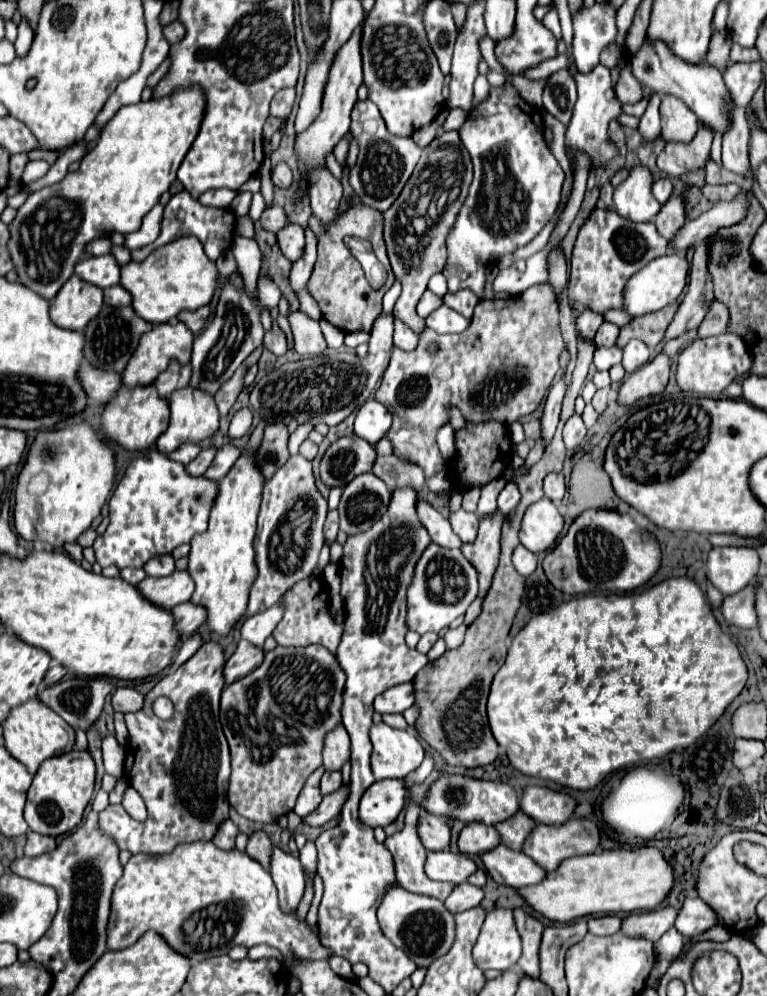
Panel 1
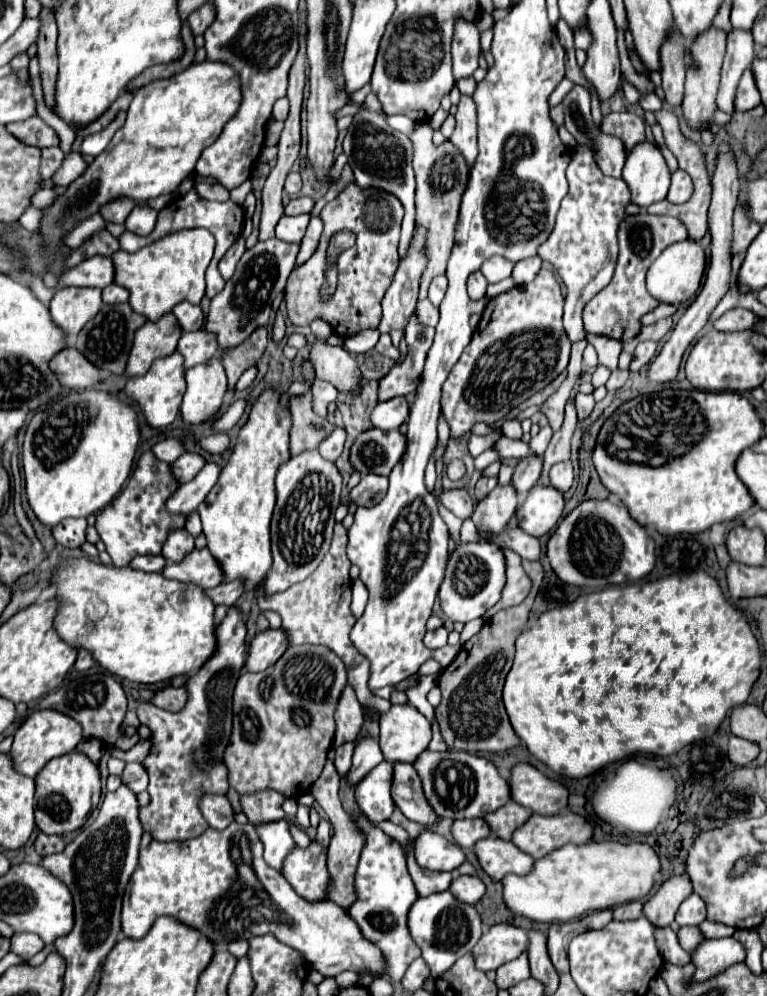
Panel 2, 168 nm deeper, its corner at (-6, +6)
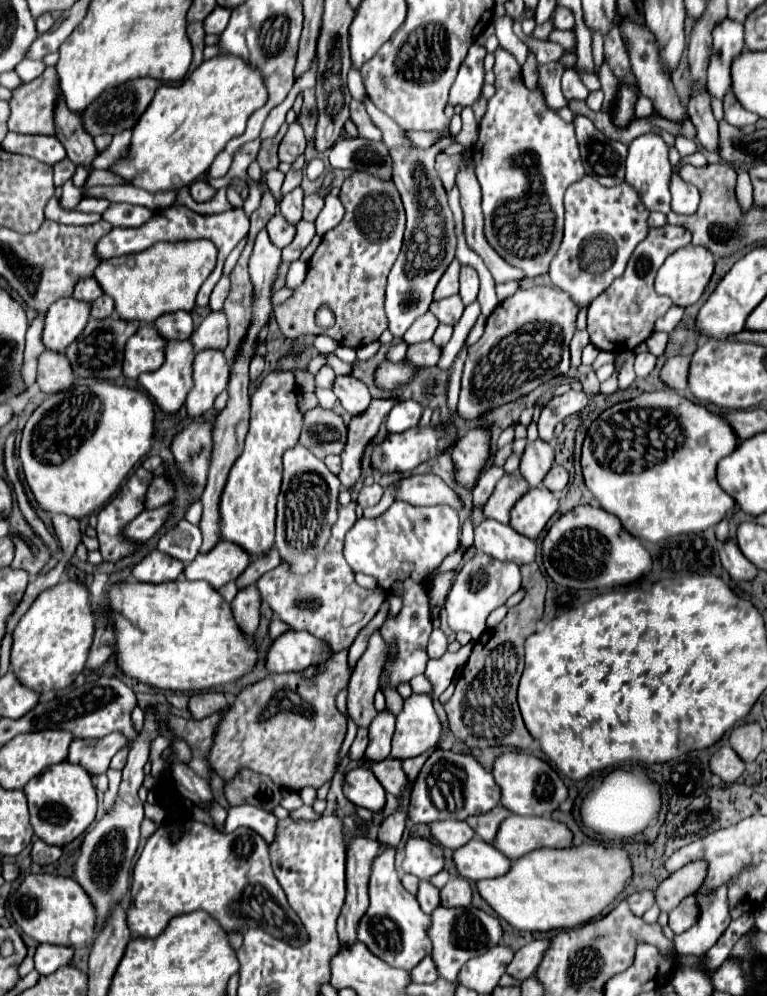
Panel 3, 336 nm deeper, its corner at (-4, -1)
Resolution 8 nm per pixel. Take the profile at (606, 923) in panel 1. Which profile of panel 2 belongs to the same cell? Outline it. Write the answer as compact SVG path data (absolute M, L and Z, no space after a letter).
M634 901L634 903L624 903L620 907L614 907L614 917L612 919L618 919L618 921L626 921L626 919L636 919L642 915L642 903Z

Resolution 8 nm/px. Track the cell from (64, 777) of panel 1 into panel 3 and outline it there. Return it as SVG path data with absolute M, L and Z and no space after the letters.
M60 762L46 768L40 776L34 776L26 786L24 794L30 808L30 824L34 834L54 846L70 844L78 838L96 816L96 788L90 776L78 764Z

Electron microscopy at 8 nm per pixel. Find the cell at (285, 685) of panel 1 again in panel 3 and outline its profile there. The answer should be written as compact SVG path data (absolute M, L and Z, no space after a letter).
M346 650L336 652L326 664L318 668L306 668L304 672L286 672L286 674L270 674L254 686L244 688L234 704L220 716L212 748L208 752L210 768L222 776L222 780L230 780L242 766L250 768L258 774L272 778L280 788L292 788L300 792L304 786L322 786L326 780L332 780L338 766L338 752L346 736L346 716L336 708L336 694L348 684L350 672L346 664Z

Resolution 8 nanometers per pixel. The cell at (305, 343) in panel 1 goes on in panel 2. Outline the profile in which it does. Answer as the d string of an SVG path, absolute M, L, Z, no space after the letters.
M316 337L310 345L310 361L314 363L318 379L330 381L340 393L356 393L360 387L360 371L354 357L344 347L330 345L326 339Z

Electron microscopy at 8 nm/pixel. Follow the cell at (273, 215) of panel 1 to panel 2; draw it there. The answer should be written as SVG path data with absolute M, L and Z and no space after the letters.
M294 197L284 207L284 215L298 215L298 213L310 213L314 207L314 201L310 197Z

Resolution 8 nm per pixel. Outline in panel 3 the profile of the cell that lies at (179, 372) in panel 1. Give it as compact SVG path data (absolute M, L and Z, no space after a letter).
M210 312L198 330L190 338L194 342L194 350L200 352L204 348L224 350L228 346L228 320L224 312Z

